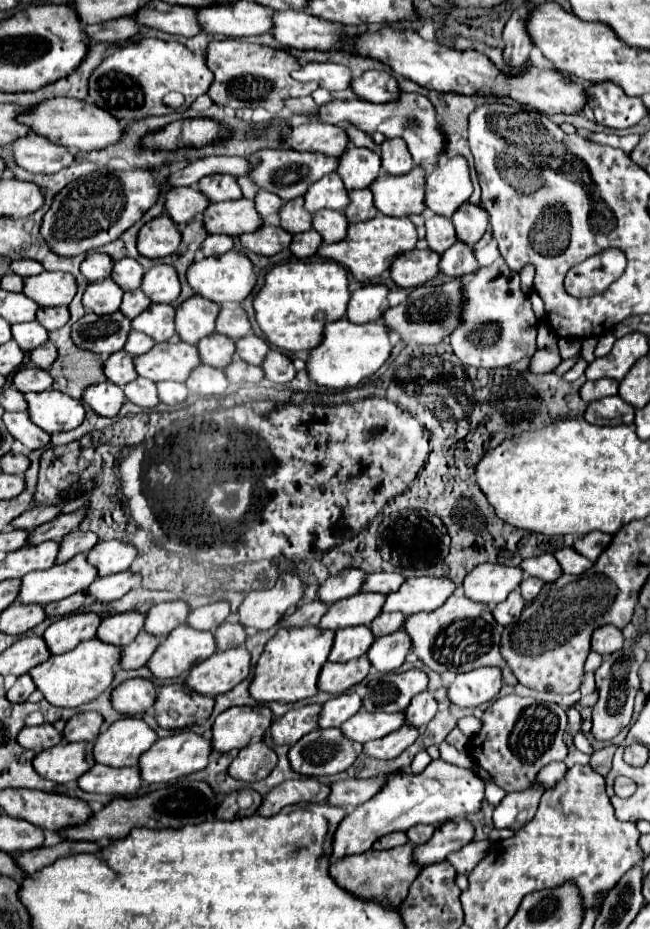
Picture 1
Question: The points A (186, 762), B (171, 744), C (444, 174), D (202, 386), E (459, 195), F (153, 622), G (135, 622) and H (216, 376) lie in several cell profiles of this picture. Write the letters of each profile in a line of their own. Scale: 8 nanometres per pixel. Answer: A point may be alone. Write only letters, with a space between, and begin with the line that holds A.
A B
C E
D H
F
G

